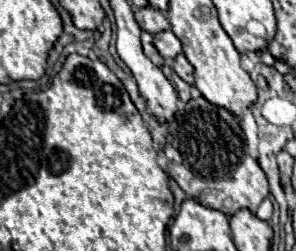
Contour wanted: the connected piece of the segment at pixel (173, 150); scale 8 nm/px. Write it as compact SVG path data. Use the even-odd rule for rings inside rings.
M204 96L190 98L168 124L168 140L164 146L166 172L172 176L188 198L204 206L216 208L228 216L240 208L256 212L258 204L268 196L268 180L258 160L248 154L246 136L238 118L226 108L210 104Z

